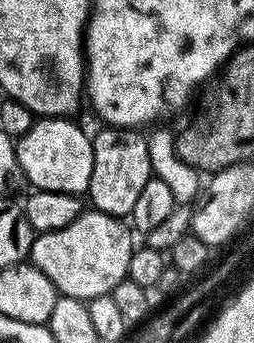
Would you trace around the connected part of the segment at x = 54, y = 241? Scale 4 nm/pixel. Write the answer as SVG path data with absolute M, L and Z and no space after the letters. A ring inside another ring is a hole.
M90 208L81 212L75 223L59 227L59 231L36 234L28 260L36 269L43 271L47 279L51 279L60 296L88 303L96 297L110 296L115 286L128 278L135 248L132 236L130 226L122 218Z

